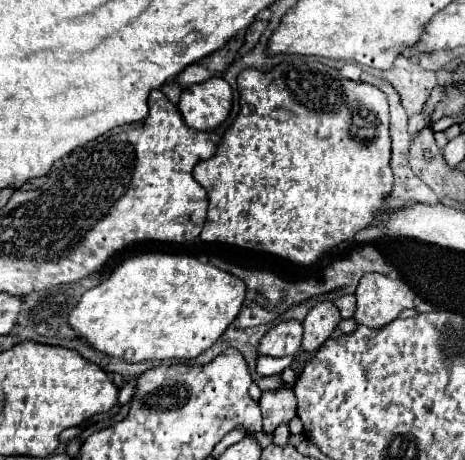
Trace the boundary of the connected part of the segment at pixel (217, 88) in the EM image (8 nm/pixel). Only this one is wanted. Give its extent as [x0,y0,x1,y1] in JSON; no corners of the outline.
[177,77,233,131]

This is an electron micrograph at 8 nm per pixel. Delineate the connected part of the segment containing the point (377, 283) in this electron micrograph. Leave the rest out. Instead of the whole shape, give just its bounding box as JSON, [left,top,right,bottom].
[355,273,417,329]

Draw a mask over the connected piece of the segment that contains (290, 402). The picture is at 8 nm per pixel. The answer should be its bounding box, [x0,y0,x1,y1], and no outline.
[259,387,297,433]

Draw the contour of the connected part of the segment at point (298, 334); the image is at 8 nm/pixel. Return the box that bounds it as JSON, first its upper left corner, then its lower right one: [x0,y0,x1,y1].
[257,319,303,357]

